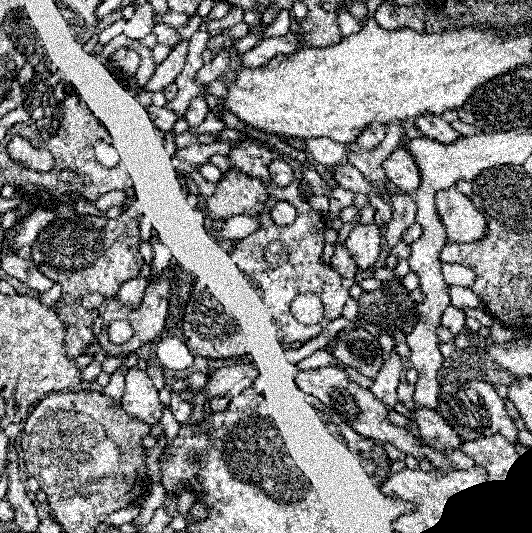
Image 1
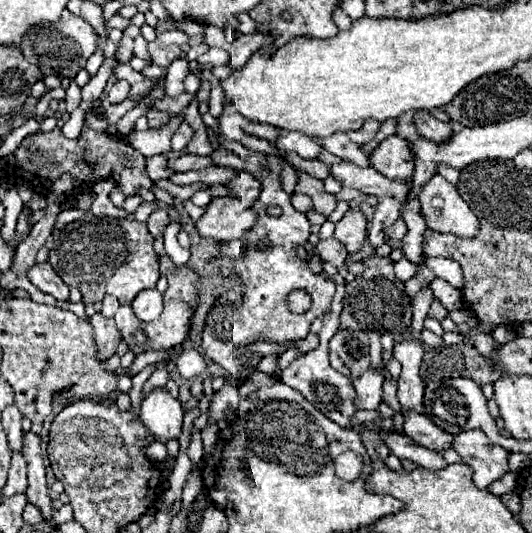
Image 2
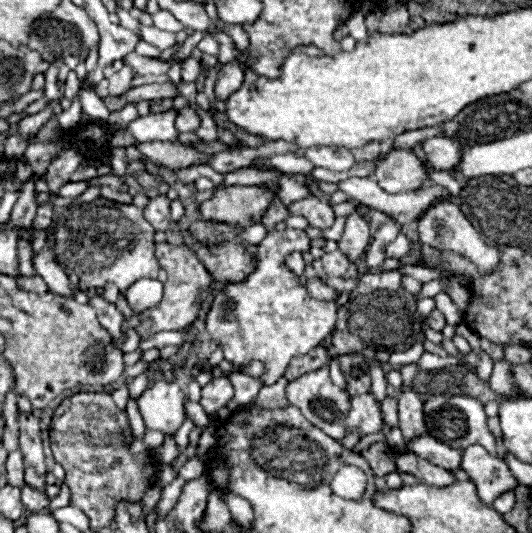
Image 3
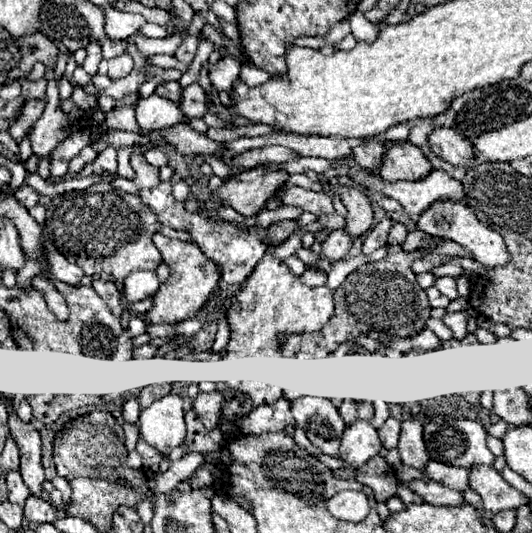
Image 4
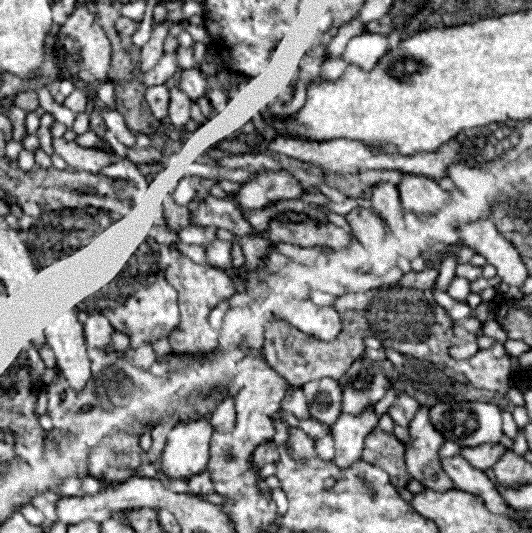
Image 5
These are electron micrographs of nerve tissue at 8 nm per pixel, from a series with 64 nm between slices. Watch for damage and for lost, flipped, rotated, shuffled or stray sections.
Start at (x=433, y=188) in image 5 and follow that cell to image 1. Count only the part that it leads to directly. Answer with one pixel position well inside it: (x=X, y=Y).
(x=400, y=169)

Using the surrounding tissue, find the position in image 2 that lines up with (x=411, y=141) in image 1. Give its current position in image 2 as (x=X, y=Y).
(x=399, y=132)

